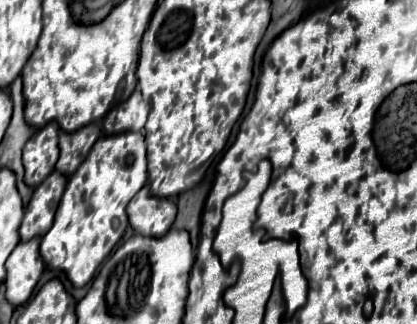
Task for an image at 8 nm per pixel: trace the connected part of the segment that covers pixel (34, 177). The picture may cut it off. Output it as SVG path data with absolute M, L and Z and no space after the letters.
M47 123L41 127L23 147L23 165L25 165L25 183L37 187L53 169L59 159L59 125Z

